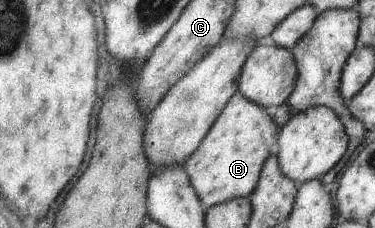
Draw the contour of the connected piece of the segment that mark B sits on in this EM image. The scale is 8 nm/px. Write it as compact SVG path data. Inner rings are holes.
M236 92L225 103L199 147L182 164L204 211L211 205L251 194L259 181L263 161L270 155L269 146L276 143L278 131L271 110L247 101L241 93Z

